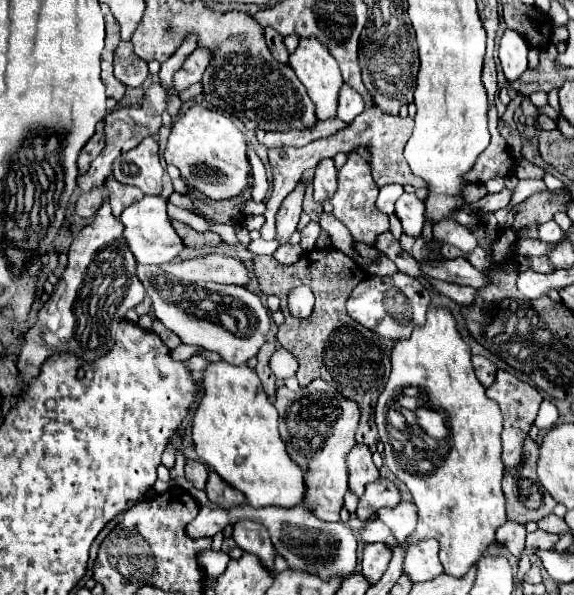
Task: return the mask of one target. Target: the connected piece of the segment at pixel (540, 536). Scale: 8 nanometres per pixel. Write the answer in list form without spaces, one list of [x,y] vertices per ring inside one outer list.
[[[536,530],[536,532],[530,532],[526,536],[525,549],[528,554],[534,554],[534,546],[542,548],[542,550],[548,550],[552,548],[554,544],[558,542],[558,536],[556,534],[548,534],[544,530]]]

